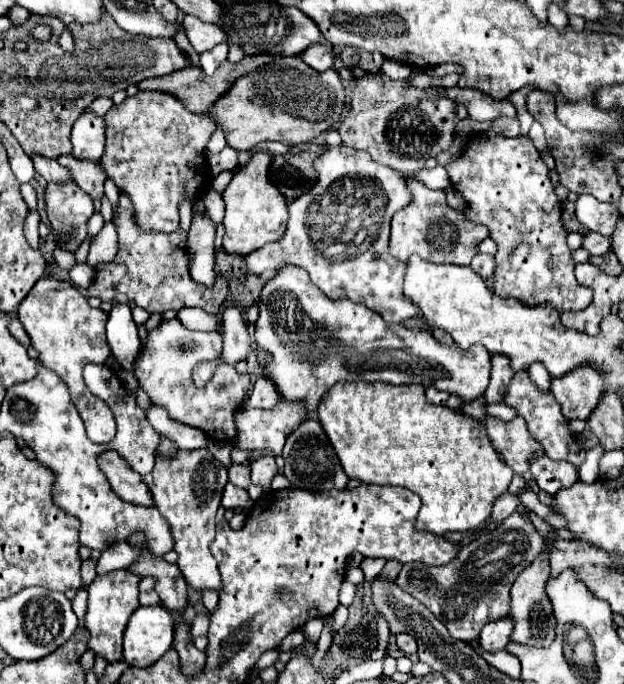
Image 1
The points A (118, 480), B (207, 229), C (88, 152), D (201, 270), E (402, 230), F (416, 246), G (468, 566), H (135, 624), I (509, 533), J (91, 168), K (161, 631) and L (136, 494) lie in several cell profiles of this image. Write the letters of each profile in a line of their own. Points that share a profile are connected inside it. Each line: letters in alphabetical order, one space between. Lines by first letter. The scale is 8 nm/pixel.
A L
B D
C
E F
G I
H K
J

